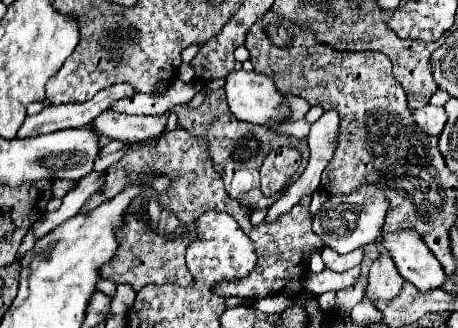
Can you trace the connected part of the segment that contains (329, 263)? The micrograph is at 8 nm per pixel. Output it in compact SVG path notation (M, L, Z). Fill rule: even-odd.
M324 246L322 248L322 260L324 260L324 266L328 270L334 270L334 272L344 272L344 270L350 270L354 266L358 266L362 262L362 248L360 250L354 250L354 252L348 252L348 254L338 254L334 252L332 248Z

